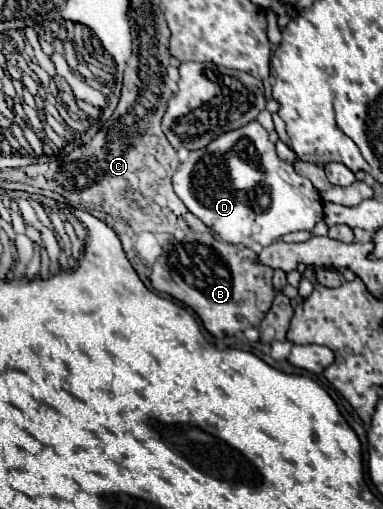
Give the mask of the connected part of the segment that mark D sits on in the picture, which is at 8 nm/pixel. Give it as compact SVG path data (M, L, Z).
M257 121L219 135L205 149L191 151L189 159L181 163L173 175L173 189L195 217L199 217L213 233L219 233L223 241L233 245L251 247L253 243L259 243L267 247L285 233L301 229L311 231L313 225L323 219L323 201L311 181L297 175L289 163L279 161L275 145Z

